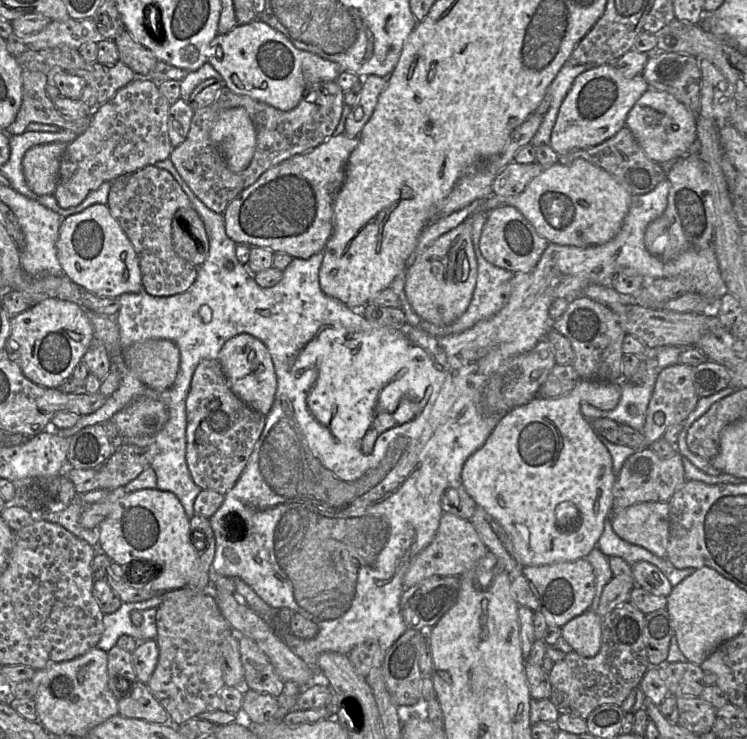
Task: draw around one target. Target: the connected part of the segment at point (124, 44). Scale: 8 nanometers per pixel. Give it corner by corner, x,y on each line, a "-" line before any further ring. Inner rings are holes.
124,30
115,40
119,59
139,77
149,77
158,59
151,50
135,41
128,30

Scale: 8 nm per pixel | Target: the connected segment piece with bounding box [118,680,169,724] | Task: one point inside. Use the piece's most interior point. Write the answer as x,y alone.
139,703

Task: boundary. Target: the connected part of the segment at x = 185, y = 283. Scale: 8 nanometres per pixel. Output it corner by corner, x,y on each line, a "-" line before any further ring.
146,165
133,173
119,176
111,182
107,206
138,257
143,290
152,296
171,296
186,291
194,283
198,267
180,257
172,242
172,218
175,212
180,208
190,208
192,204
170,172
155,165

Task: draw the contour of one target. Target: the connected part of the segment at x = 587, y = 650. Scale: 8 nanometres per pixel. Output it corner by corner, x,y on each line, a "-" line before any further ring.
591,610
568,621
562,628
562,638
573,651
583,657
594,657
602,644
602,619

